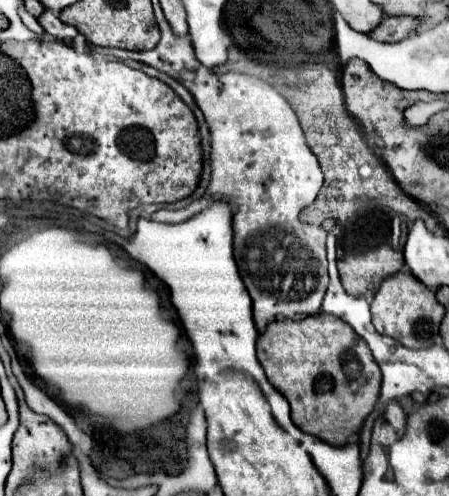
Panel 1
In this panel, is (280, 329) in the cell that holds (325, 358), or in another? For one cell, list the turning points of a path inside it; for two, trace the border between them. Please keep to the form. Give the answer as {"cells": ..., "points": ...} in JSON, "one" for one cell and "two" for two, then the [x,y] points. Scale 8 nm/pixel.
{"cells":"one","points":[[313,350],[296,331]]}

